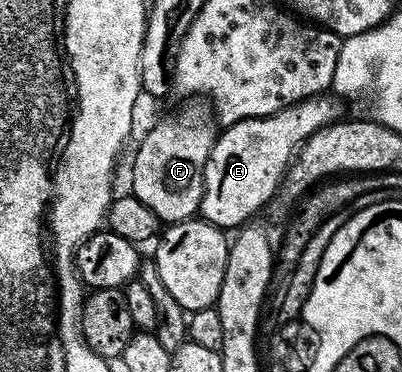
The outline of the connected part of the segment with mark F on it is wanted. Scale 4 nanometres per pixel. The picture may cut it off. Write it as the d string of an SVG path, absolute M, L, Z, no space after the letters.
M197 99L192 103L185 103L178 113L173 113L170 117L162 116L158 120L157 125L151 131L149 135L143 141L136 146L135 151L137 154L133 157L133 188L131 188L131 193L139 200L142 201L149 209L156 215L161 223L172 223L175 221L187 221L190 220L200 210L201 208L201 196L203 195L203 179L205 178L205 164L209 158L209 152L213 146L215 140L215 117L211 112L210 106L206 104L204 100Z

